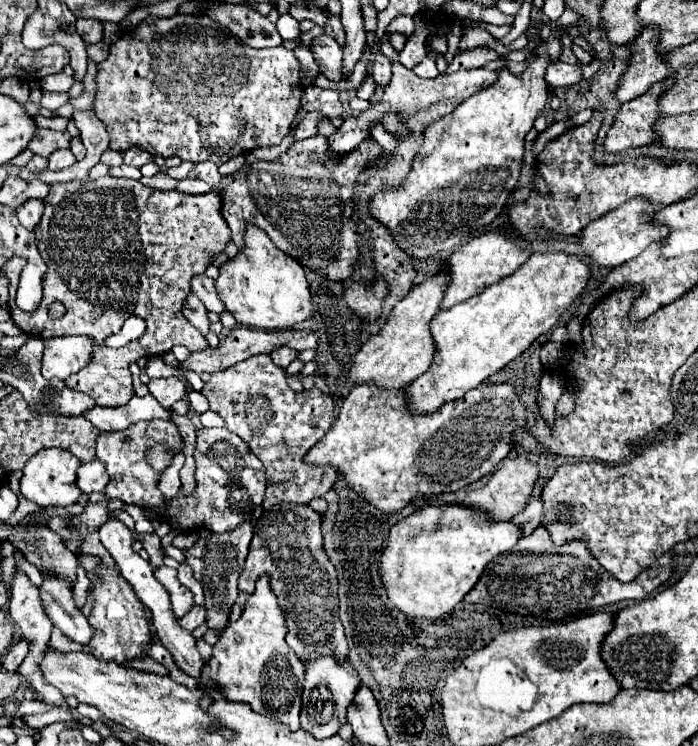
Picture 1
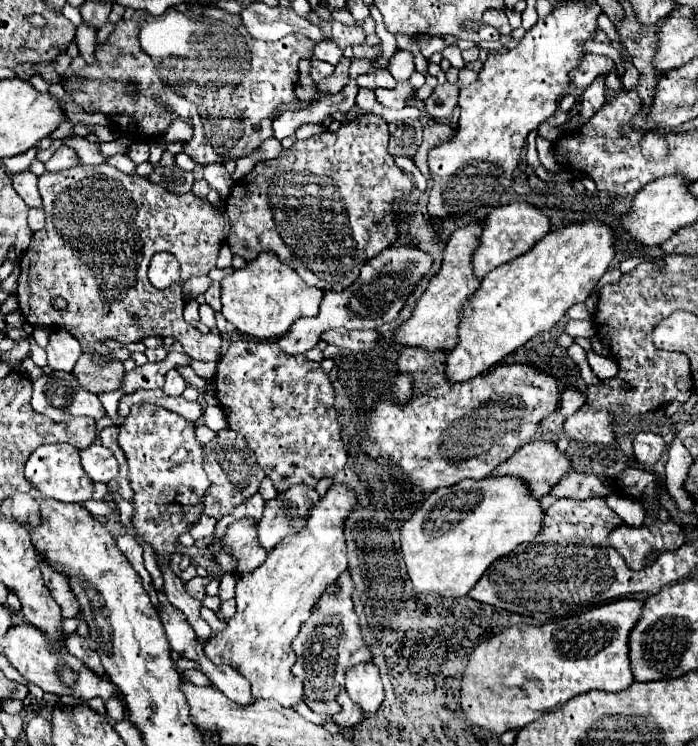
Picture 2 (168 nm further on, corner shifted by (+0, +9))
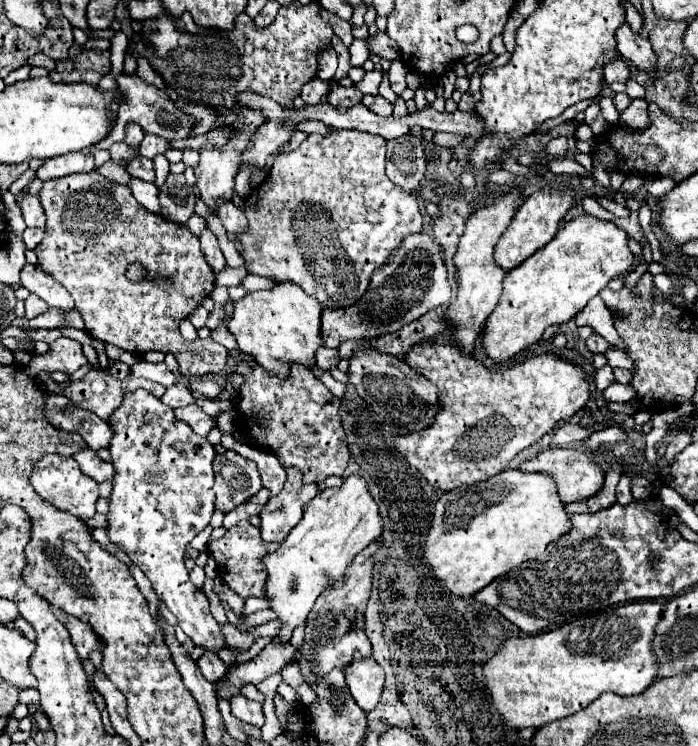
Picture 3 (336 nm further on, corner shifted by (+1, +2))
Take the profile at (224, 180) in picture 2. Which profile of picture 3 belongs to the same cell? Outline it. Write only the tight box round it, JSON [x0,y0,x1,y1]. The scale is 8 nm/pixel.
[218,201,248,235]

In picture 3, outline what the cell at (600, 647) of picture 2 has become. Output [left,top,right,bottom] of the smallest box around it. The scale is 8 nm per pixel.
[484,603,664,729]

